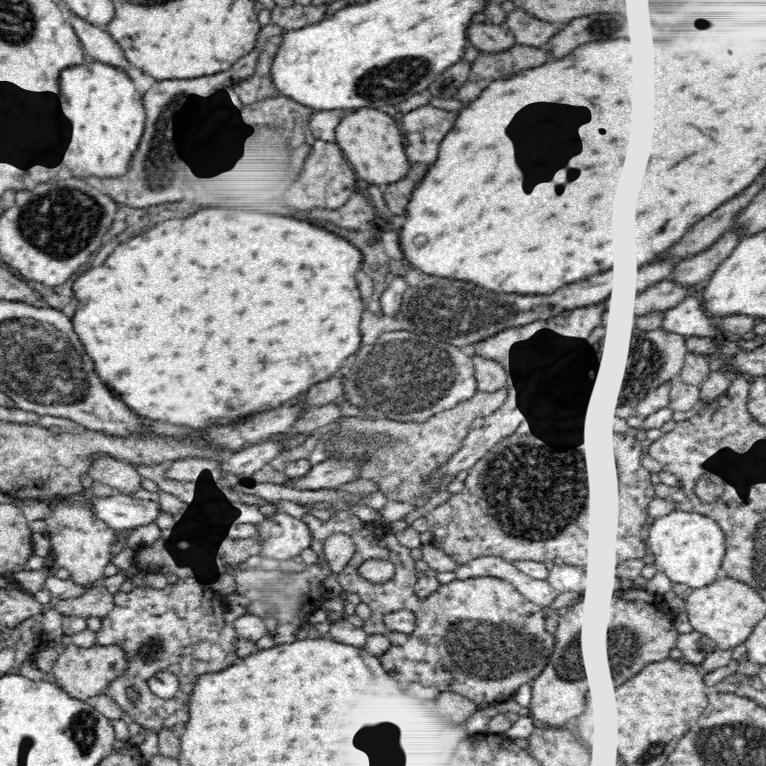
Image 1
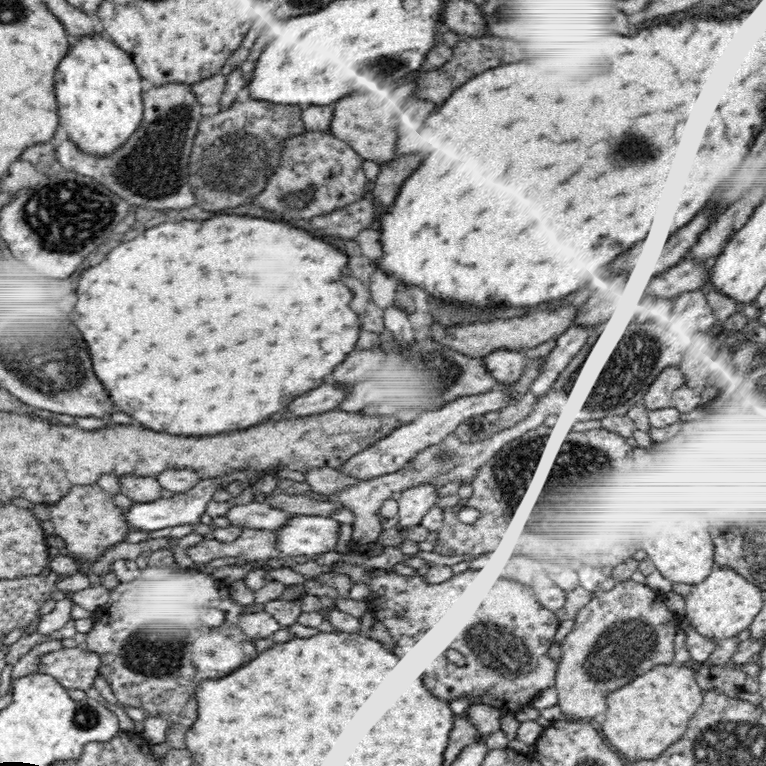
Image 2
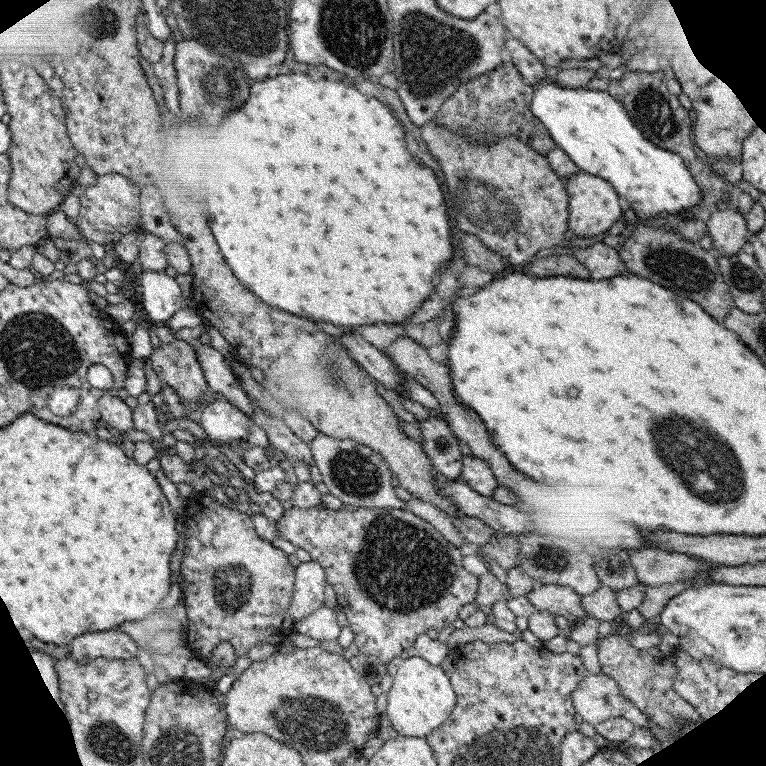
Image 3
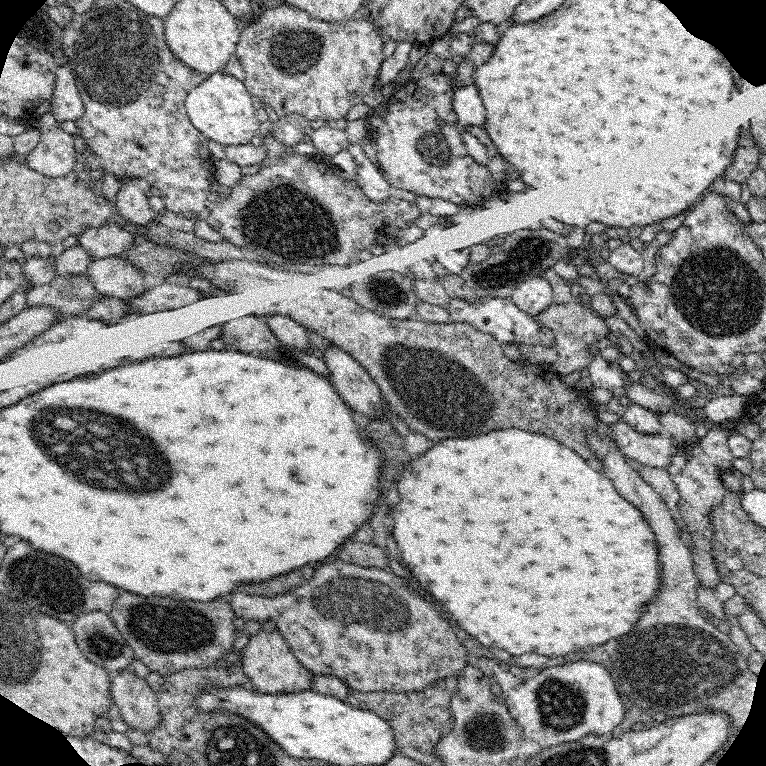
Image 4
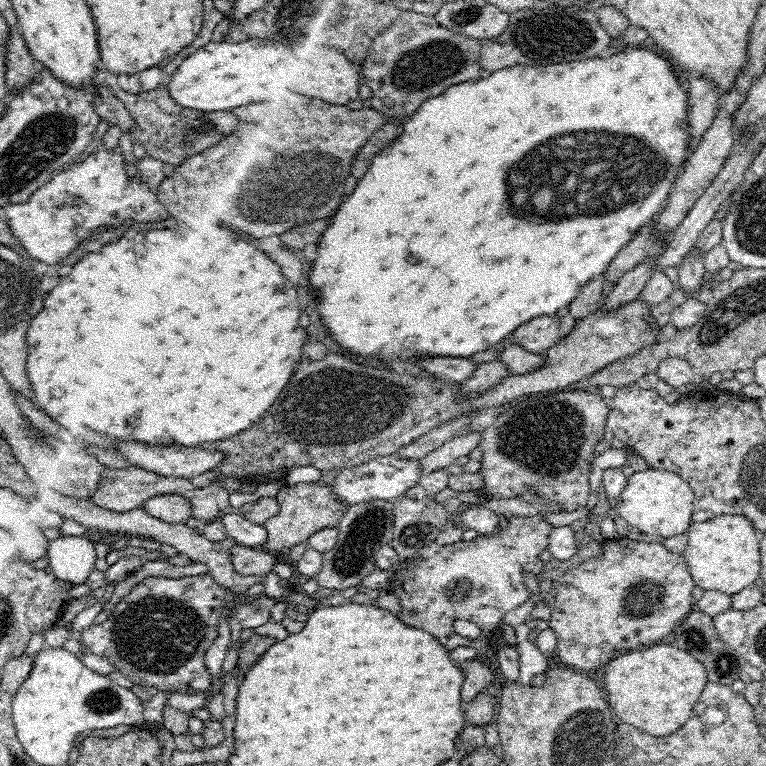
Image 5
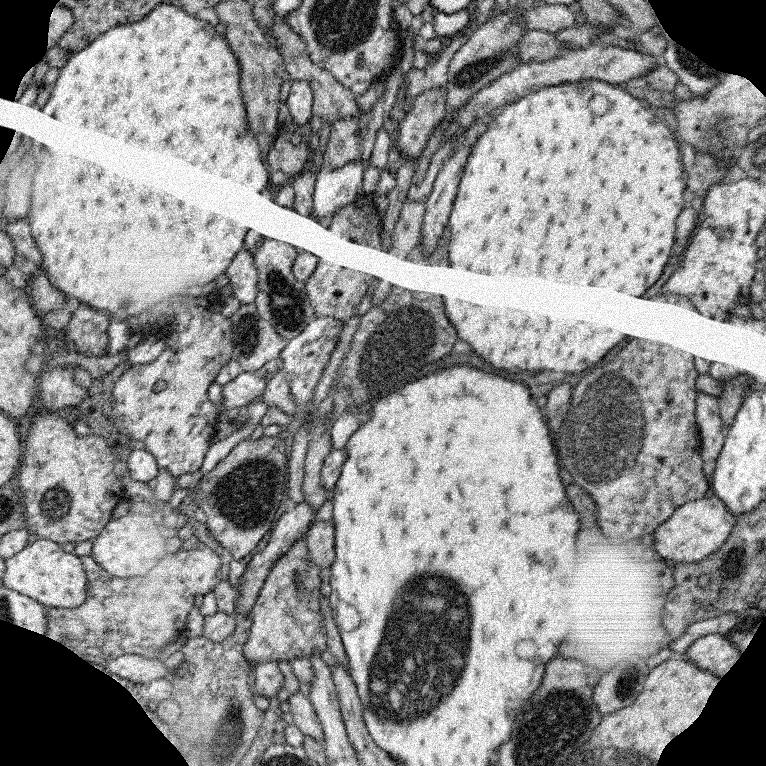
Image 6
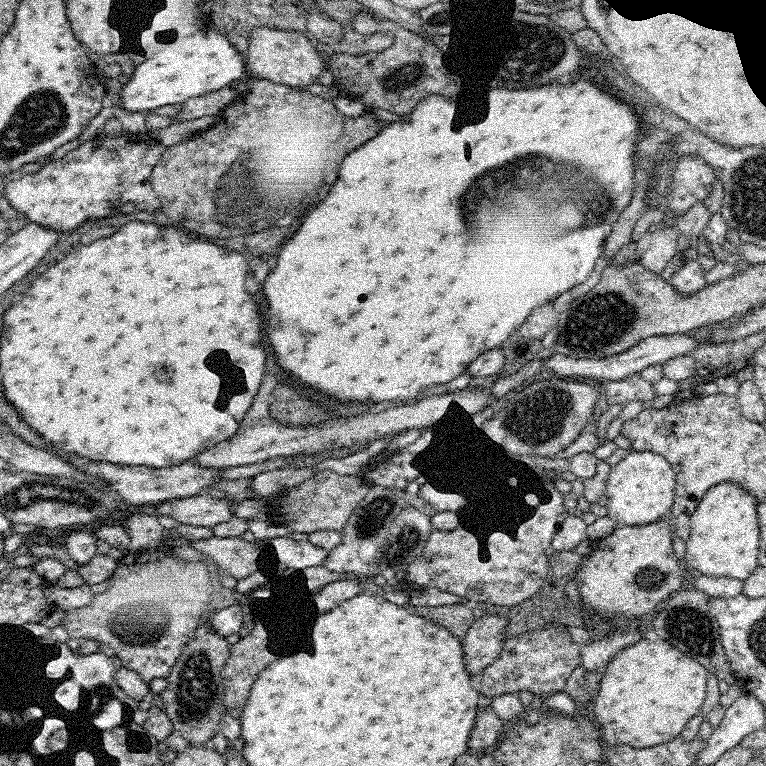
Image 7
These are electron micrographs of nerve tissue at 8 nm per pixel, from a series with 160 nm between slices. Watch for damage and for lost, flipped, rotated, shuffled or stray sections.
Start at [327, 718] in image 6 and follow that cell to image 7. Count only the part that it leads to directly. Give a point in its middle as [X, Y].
[693, 178]

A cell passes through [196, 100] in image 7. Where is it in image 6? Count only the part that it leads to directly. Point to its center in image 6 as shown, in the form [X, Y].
[711, 432]

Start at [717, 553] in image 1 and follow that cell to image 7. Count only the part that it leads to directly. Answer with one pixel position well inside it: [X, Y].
[640, 489]

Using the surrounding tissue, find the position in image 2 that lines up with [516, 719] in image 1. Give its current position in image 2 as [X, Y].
[538, 728]

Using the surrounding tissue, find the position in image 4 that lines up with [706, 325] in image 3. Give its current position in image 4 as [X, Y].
[114, 572]

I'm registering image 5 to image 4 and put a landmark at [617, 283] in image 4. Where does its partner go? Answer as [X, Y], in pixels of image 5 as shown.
[257, 592]

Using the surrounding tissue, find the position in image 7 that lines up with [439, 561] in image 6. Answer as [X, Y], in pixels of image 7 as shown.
[474, 227]

